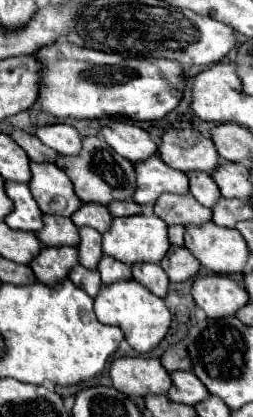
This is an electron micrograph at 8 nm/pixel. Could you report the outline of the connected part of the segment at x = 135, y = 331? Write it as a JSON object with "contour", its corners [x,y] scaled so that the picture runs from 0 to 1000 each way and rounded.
{"contour":[[[530,669],[466,674],[435,688],[403,688],[395,707],[372,717],[372,746],[411,779],[474,784],[514,832],[545,847],[593,847],[601,837],[617,837],[632,818],[656,808],[680,775],[680,751],[664,746],[656,727],[617,707],[601,707],[593,698],[577,698],[577,688],[561,688]]]}

